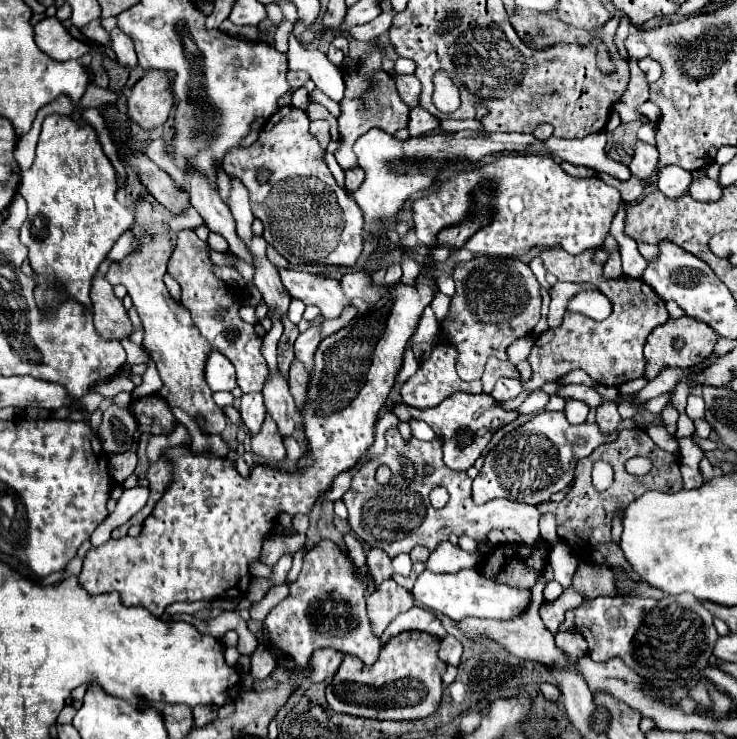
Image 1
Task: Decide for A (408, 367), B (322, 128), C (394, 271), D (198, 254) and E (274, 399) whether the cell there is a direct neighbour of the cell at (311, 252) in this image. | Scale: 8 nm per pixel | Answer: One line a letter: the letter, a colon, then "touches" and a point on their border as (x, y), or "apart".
A: apart
B: touches (315, 137)
C: apart
D: apart
E: apart

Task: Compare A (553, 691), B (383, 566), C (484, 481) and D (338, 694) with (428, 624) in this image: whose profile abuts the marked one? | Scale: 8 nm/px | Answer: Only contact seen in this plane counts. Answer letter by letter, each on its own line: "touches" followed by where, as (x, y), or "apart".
A: apart
B: apart
C: apart
D: touches (412, 629)

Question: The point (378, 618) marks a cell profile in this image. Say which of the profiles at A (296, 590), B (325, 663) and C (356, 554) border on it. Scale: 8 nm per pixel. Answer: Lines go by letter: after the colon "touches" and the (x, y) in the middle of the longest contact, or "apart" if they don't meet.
A: touches (369, 620)
B: apart
C: apart

